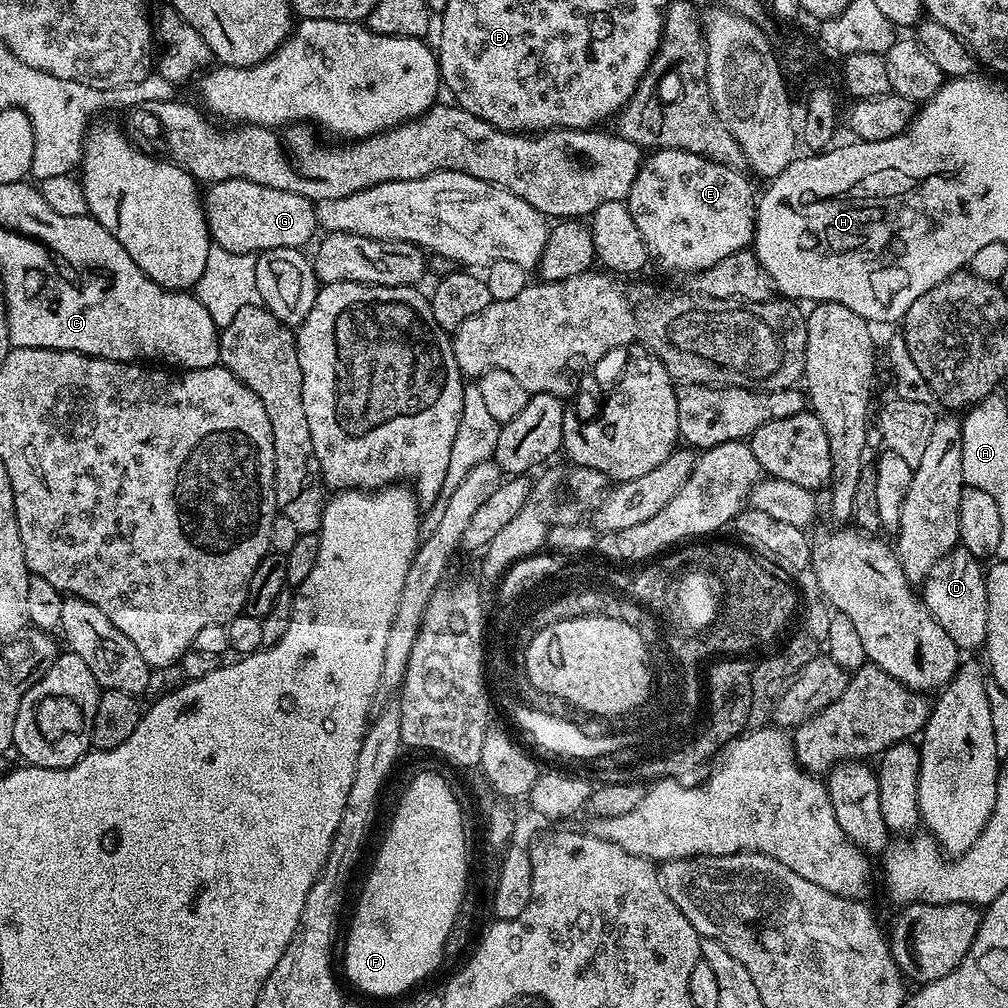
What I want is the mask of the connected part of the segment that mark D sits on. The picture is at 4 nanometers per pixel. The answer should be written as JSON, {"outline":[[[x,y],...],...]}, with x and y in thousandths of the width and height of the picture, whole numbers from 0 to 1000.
{"outline":[[[949,542],[925,563],[915,580],[915,594],[918,601],[931,617],[931,621],[935,621],[935,625],[938,625],[938,629],[942,629],[942,633],[946,633],[946,637],[953,645],[975,644],[980,634],[980,598],[978,597],[978,577],[976,576],[978,563],[977,561],[972,560],[975,559],[966,550],[962,550],[962,546]]]}

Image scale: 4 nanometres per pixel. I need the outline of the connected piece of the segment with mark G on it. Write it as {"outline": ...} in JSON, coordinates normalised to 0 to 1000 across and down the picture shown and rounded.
{"outline":[[[216,179],[210,187],[200,194],[202,212],[206,220],[206,232],[213,245],[223,246],[229,250],[257,252],[269,246],[301,247],[302,241],[315,227],[315,206],[311,199],[305,198],[300,192],[288,188],[272,188],[268,185],[248,179]]]}

